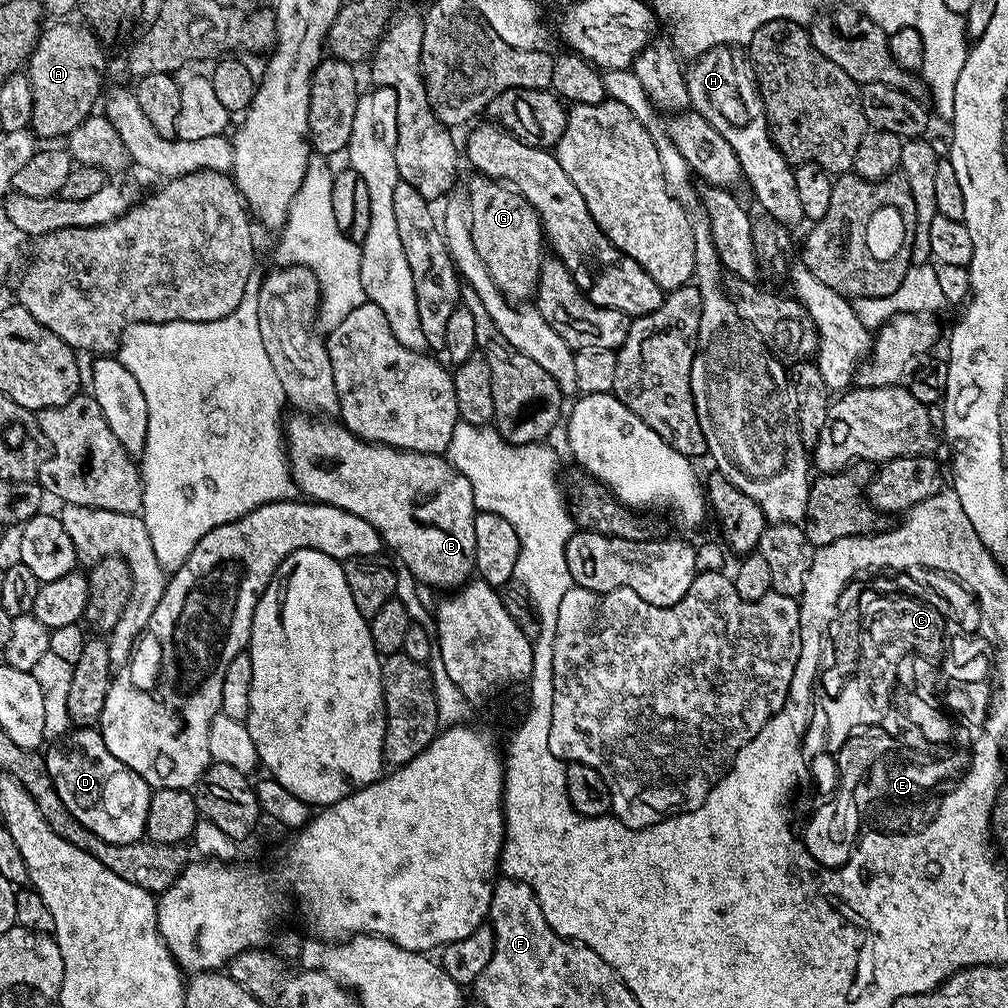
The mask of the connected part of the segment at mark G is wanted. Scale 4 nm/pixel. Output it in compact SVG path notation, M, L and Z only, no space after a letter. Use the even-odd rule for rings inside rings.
M479 174L473 177L468 184L466 207L468 220L472 223L474 250L478 250L482 263L486 270L490 270L490 278L494 278L494 284L502 295L513 302L531 301L536 295L543 252L546 252L540 217L507 183Z

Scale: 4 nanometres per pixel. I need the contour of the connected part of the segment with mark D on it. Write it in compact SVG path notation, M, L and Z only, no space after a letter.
M80 726L69 730L65 736L47 745L48 752L43 753L46 770L50 770L52 785L58 790L58 798L66 802L70 814L86 826L98 838L111 844L133 844L146 836L146 814L150 810L150 798L154 789L145 782L134 770L130 770L110 750L106 750L106 742L99 730L92 726Z

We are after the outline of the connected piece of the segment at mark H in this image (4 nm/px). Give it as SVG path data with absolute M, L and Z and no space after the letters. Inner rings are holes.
M731 47L710 49L687 65L684 81L688 103L732 146L760 210L784 227L794 228L805 221L795 187L795 169L772 140L768 116L753 73L747 67L739 68L732 52L735 51Z

